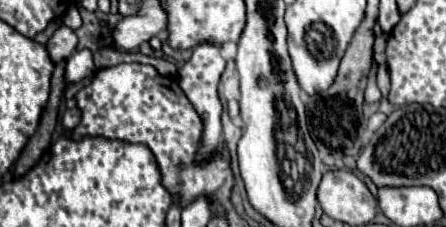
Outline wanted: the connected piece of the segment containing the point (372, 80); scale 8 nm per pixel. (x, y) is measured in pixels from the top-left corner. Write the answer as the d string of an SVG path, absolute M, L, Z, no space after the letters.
M373 64L369 70L365 100L367 102L379 102L381 100L381 92L379 92L379 86L377 86L377 64Z

